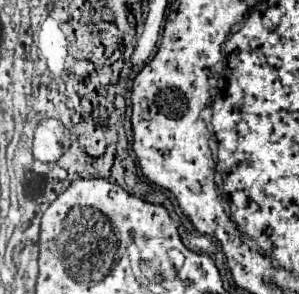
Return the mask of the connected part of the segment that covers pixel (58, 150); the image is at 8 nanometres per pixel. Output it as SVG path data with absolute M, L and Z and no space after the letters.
M42 120L34 136L34 158L40 162L56 162L72 142L70 130L60 120Z

